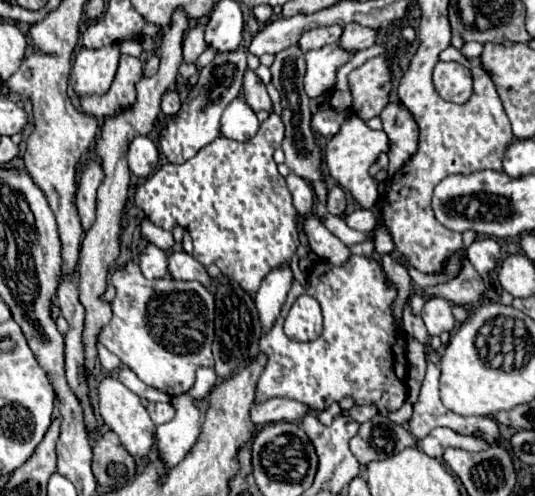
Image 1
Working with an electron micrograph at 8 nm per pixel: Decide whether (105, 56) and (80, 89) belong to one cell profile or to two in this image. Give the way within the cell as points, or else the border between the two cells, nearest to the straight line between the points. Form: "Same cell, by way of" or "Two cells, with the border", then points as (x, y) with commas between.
Same cell, by way of (94, 75)

